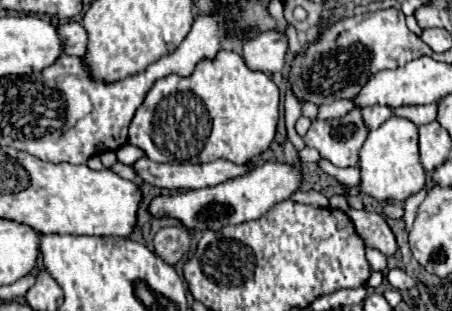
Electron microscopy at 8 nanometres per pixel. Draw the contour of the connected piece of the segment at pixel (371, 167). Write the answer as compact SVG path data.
M388 118L380 128L370 130L360 150L360 184L358 192L374 198L376 202L408 200L426 184L426 172L418 156L418 128L404 118Z

